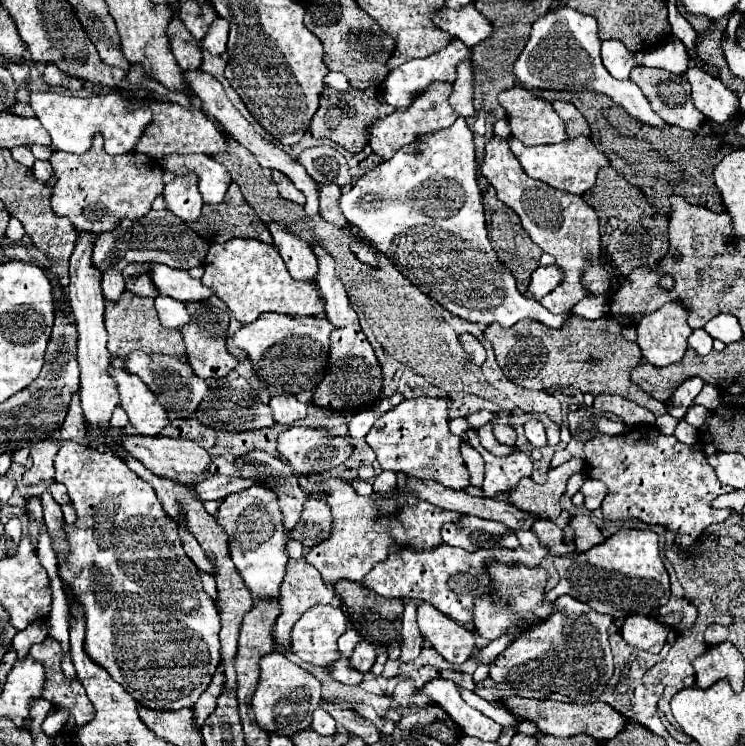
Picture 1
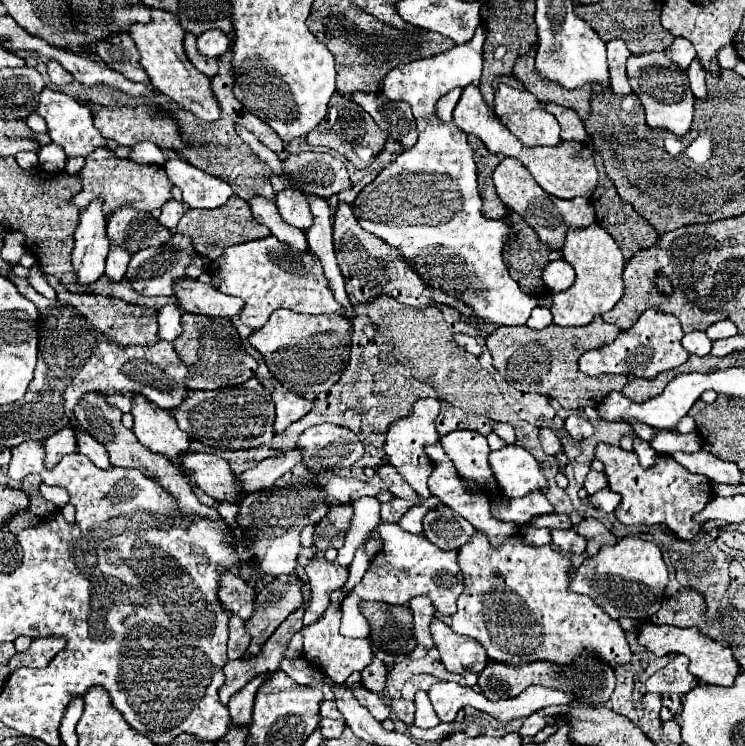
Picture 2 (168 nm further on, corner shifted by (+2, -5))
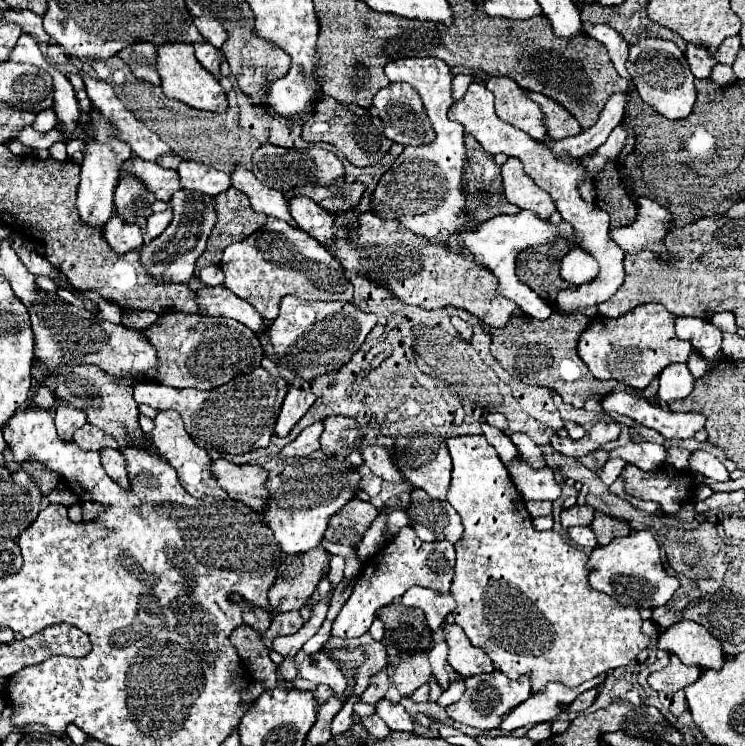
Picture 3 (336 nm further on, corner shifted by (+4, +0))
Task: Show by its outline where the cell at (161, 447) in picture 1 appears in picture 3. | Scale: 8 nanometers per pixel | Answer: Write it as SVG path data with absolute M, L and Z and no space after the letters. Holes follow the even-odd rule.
M223 458L211 460L211 474L229 494L229 498L247 504L253 510L261 510L267 500L267 470L261 466L237 466Z

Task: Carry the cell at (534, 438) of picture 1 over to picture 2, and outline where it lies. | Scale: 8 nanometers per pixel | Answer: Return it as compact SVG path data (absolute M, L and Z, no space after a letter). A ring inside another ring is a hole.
M543 427L541 433L539 433L539 441L541 441L541 447L547 455L557 455L557 453L563 453L563 445L559 441L559 437L555 435L553 429L547 429Z

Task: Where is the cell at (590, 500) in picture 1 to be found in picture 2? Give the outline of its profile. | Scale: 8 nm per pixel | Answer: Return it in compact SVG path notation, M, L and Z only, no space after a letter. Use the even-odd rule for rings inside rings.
M605 487L605 489L597 491L595 495L591 495L589 501L591 501L591 505L595 505L597 509L603 509L605 513L613 513L621 503L621 495L611 491L609 487Z

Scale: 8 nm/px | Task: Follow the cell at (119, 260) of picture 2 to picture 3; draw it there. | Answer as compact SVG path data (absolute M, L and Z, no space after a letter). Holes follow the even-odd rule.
M117 214L105 224L105 240L119 256L129 250L139 250L143 246L143 232L139 226L123 222Z

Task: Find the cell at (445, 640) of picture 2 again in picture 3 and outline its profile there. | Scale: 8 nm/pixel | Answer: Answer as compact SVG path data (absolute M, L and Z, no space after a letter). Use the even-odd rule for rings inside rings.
M445 622L443 632L445 632L445 642L449 646L447 662L453 666L455 672L463 676L475 676L475 674L491 672L495 668L489 656L481 652L481 648L469 644L469 638L465 636L465 632L461 632L457 624Z

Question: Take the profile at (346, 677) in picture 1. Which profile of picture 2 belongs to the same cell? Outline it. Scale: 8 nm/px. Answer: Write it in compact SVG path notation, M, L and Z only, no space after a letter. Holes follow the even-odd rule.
M363 687L353 689L353 693L355 693L357 701L359 701L363 707L367 707L369 713L371 713L379 723L383 723L385 719L391 717L391 709L385 705L385 701L383 701L383 697L381 697L379 693L371 693L371 691L363 689Z

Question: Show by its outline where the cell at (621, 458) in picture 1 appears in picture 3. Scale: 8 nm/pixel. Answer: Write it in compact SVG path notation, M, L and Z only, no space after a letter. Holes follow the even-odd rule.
M627 464L621 472L625 482L625 492L641 498L653 500L659 504L659 510L665 514L677 514L679 508L695 496L699 484L691 470L675 470L671 466L661 466L651 472L643 472L641 468Z

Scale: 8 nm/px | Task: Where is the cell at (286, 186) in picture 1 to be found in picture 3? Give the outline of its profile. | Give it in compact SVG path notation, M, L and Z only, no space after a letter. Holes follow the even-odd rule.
M293 196L289 200L289 212L295 224L321 244L329 244L333 240L333 216L307 196Z

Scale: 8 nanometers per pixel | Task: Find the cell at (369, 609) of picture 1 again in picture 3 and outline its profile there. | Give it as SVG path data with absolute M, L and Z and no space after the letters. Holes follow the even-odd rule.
M389 604L379 608L377 618L385 624L383 642L389 650L403 654L417 654L431 646L431 630L425 624L425 616L419 608L403 604Z

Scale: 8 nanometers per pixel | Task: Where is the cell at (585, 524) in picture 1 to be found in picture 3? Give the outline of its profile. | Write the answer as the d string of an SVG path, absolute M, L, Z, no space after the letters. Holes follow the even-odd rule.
M597 512L597 516L593 518L591 528L593 528L595 536L597 536L597 544L601 544L601 546L609 544L617 536L627 536L631 532L629 524L625 520L617 520L617 518L605 516L601 512Z

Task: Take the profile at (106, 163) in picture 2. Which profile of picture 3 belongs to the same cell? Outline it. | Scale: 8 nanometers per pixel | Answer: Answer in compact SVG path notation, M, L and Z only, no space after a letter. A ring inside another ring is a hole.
M131 156L121 164L121 176L135 176L143 186L155 194L157 200L169 202L171 196L181 190L179 174L175 170L165 170L157 162L145 162L137 156Z

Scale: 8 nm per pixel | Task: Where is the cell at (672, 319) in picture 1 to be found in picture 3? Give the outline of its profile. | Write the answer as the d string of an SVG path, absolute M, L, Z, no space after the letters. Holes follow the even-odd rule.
M663 304L637 306L621 318L597 316L581 334L579 358L599 380L621 380L633 388L647 388L649 382L669 364L687 362L693 346L675 334L675 316Z

